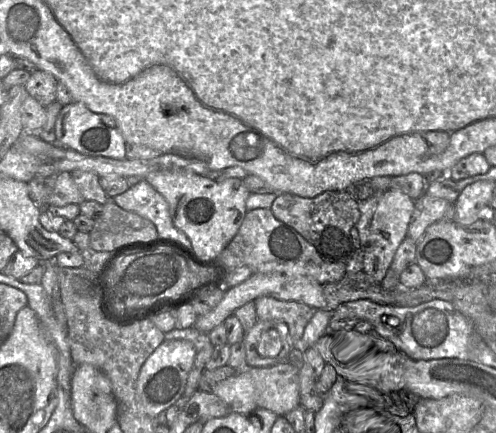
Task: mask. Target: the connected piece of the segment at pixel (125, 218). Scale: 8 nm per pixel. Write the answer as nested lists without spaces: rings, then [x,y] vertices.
[[[110,199],[95,219],[89,237],[92,252],[111,252],[109,256],[133,246],[161,244],[156,226],[150,220],[121,208]]]

